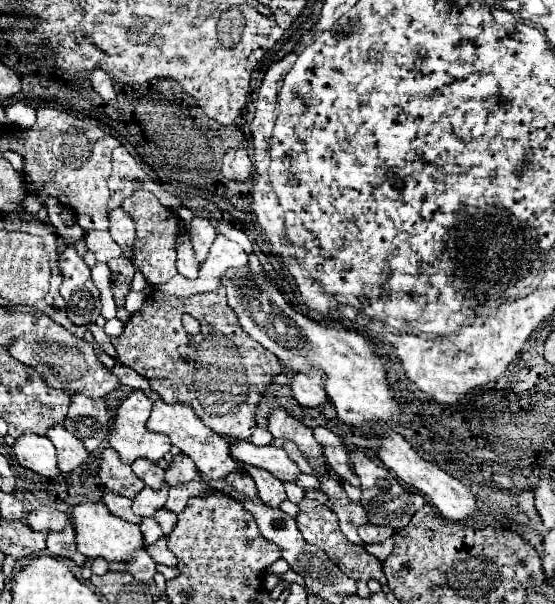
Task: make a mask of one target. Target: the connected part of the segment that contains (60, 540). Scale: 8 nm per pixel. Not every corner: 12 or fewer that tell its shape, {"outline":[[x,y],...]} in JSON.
{"outline":[[73,526],[47,534],[47,550],[53,556],[85,564],[73,544]]}

